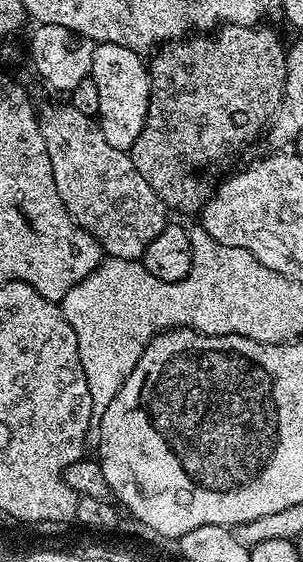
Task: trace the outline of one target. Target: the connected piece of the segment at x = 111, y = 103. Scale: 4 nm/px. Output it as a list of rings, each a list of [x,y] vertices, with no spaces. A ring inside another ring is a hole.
[[[97,44],[92,50],[92,72],[94,83],[98,83],[98,124],[106,143],[110,147],[131,150],[148,118],[148,96],[152,88],[148,82],[148,65],[135,49],[121,45]]]

